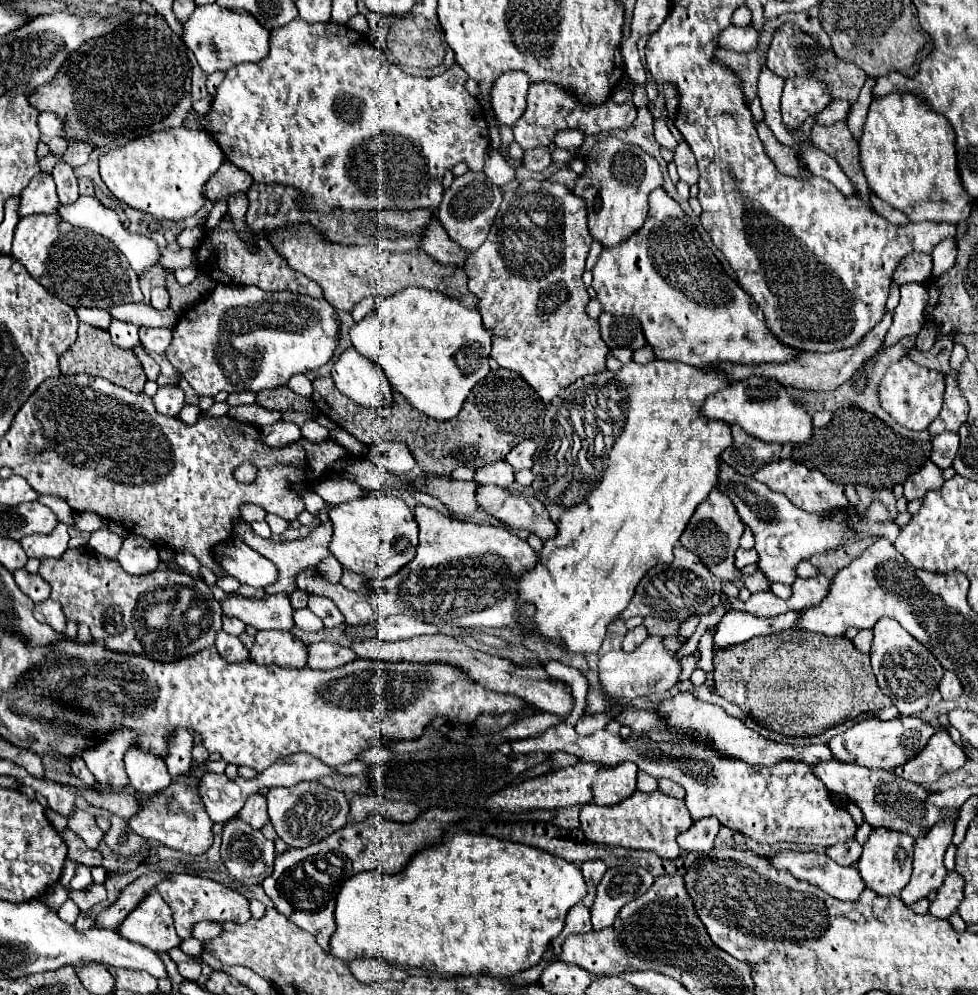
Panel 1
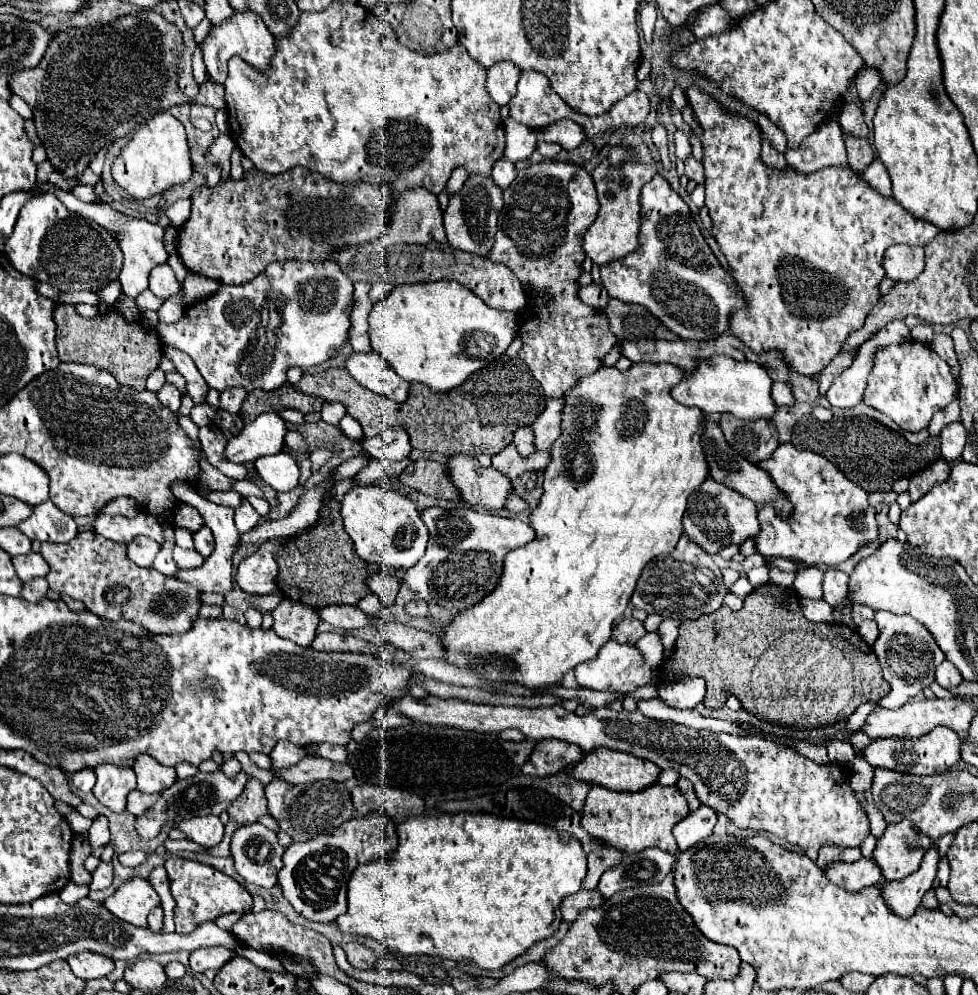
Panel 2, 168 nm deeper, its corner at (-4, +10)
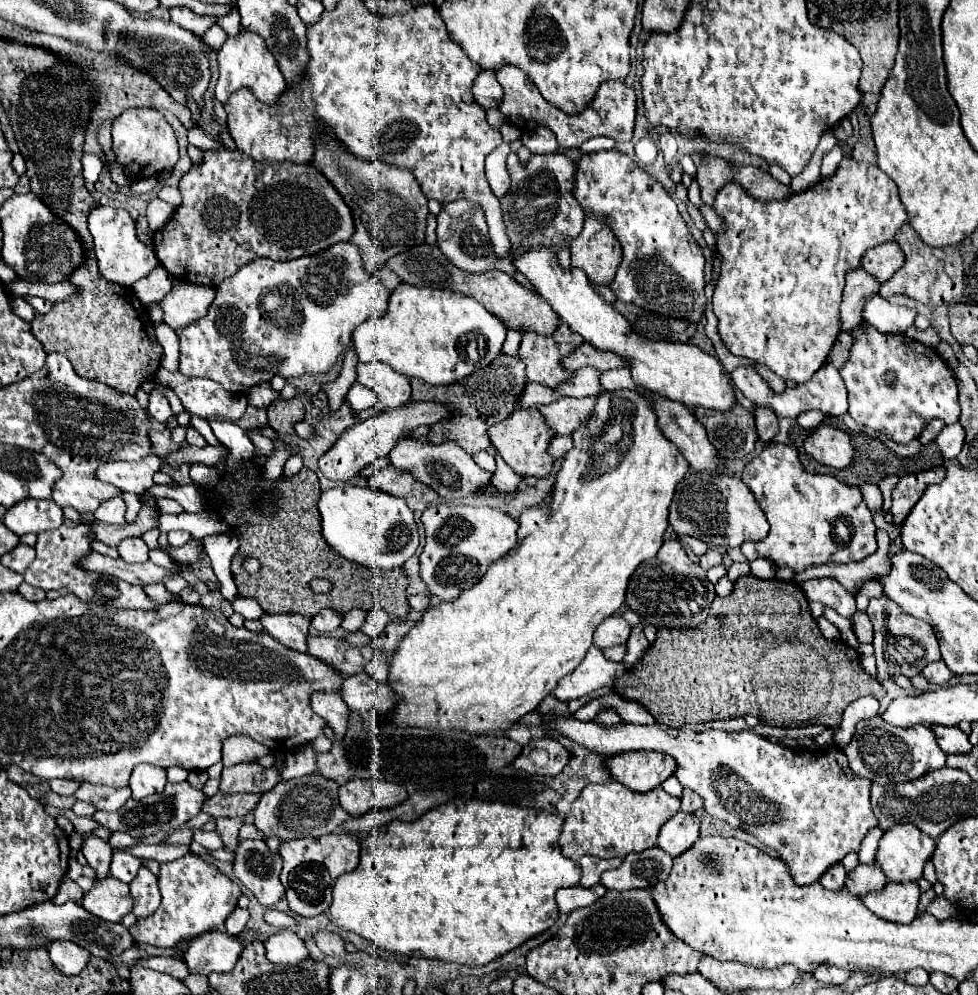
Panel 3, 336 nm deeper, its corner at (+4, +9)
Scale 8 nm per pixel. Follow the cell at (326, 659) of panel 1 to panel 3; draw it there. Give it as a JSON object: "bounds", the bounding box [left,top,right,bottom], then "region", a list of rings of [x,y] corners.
{"bounds":[307,637,375,675],"region":[[[309,637],[307,639],[307,653],[313,655],[315,659],[321,659],[325,665],[333,667],[335,671],[339,671],[341,675],[355,675],[355,673],[361,673],[363,671],[363,665],[367,661],[373,659],[375,651],[371,645],[363,645],[357,649],[357,653],[353,651],[353,657],[347,661],[345,659],[345,653],[347,649],[351,651],[353,647],[343,641],[343,639],[335,639],[335,637]]]}

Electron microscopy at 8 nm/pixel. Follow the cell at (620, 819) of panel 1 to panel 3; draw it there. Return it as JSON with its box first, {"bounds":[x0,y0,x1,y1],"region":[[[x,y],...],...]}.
{"bounds":[559,781,681,861],"region":[[[617,781],[589,785],[571,803],[571,811],[565,815],[563,831],[559,835],[561,853],[573,861],[583,855],[611,859],[655,847],[661,825],[679,811],[679,805],[681,801],[665,793],[661,787],[649,793],[635,793]]]}

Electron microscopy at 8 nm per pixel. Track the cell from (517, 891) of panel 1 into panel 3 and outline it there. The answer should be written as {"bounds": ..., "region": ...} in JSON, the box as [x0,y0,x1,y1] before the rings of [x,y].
{"bounds":[329,799,581,965],"region":[[[451,799],[439,807],[429,809],[425,815],[421,815],[417,821],[403,823],[403,821],[391,821],[375,831],[369,833],[369,837],[363,843],[361,855],[359,855],[359,865],[355,871],[341,875],[333,887],[333,903],[329,907],[329,919],[351,933],[359,933],[379,945],[381,949],[393,951],[393,953],[403,953],[403,955],[421,955],[425,959],[443,959],[443,961],[455,961],[461,965],[485,965],[507,951],[523,945],[527,939],[551,929],[559,917],[559,909],[555,903],[555,891],[561,887],[573,887],[579,885],[581,869],[575,861],[565,859],[561,851],[557,851],[557,835],[561,833],[563,819],[557,813],[549,811],[535,811],[535,809],[523,809],[507,803],[497,803],[497,801],[483,801],[483,799]]]}

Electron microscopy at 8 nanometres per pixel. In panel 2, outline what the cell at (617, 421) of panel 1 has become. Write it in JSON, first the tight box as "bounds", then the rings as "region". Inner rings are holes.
{"bounds":[443,362,709,688],"region":[[[633,362],[631,368],[625,372],[621,372],[617,368],[603,366],[595,374],[581,378],[573,388],[569,388],[565,392],[563,412],[561,412],[563,414],[561,434],[549,450],[549,454],[551,454],[549,464],[543,470],[543,496],[539,500],[539,506],[531,512],[531,526],[535,528],[537,538],[533,542],[525,544],[523,548],[511,550],[505,556],[505,570],[503,570],[501,582],[497,584],[493,594],[489,594],[489,598],[485,598],[485,602],[479,602],[477,606],[473,606],[473,610],[463,610],[461,614],[457,614],[449,622],[447,632],[443,636],[445,648],[449,652],[449,658],[447,658],[449,664],[455,664],[459,668],[475,668],[491,682],[517,682],[517,684],[523,684],[529,688],[543,688],[545,684],[559,684],[567,670],[575,668],[581,662],[593,660],[597,656],[599,648],[611,638],[613,622],[623,616],[623,612],[625,612],[625,608],[635,592],[637,578],[639,578],[641,570],[645,568],[645,564],[651,558],[655,558],[657,554],[669,554],[675,550],[677,540],[683,534],[681,518],[683,518],[685,508],[687,508],[687,498],[693,492],[697,492],[701,482],[705,482],[709,476],[709,464],[707,464],[703,444],[701,444],[701,436],[705,432],[705,414],[701,414],[701,410],[693,410],[689,406],[675,402],[675,398],[671,396],[671,388],[677,386],[683,378],[685,378],[685,372],[681,372],[679,366],[673,366],[669,362],[661,362],[661,364]],[[491,652],[511,658],[519,670],[511,676],[505,676],[505,674],[491,670],[485,662],[485,656]]]}

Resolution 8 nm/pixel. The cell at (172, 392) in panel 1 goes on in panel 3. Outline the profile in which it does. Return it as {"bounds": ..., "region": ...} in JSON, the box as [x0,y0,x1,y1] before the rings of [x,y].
{"bounds":[147,391,173,423],"region":[[[151,391],[149,393],[149,407],[147,407],[147,413],[153,421],[159,421],[159,423],[165,423],[173,413],[171,413],[171,407],[169,407],[169,401],[157,393],[157,391]]]}

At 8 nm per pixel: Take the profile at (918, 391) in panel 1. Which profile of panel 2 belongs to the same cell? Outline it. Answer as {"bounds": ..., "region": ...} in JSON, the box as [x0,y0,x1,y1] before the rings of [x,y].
{"bounds":[863,340,957,432],"region":[[[915,340],[879,350],[867,382],[869,384],[865,388],[863,402],[887,414],[909,432],[919,432],[927,428],[933,414],[945,408],[957,394],[957,382],[951,376],[949,364],[939,358],[927,344]]]}

